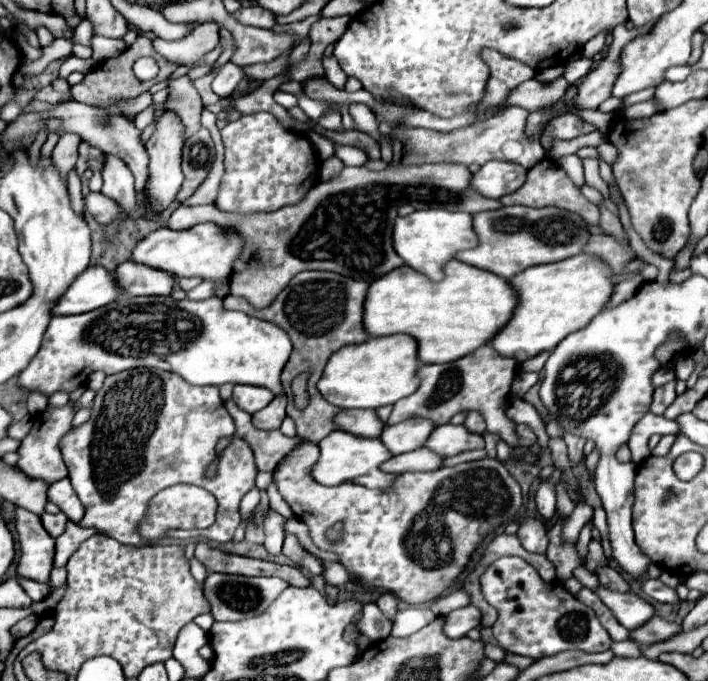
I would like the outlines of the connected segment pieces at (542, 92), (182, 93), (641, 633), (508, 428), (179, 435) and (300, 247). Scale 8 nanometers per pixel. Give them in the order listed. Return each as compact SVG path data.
M564 77L552 81L552 83L540 83L536 79L530 79L522 85L518 85L516 89L512 89L506 97L506 101L502 103L502 107L494 113L494 115L500 115L506 107L524 107L528 111L542 111L550 105L554 105L556 101L562 99L564 91L568 87L568 81Z
M188 77L172 79L168 85L168 99L164 103L164 111L170 111L180 117L184 125L184 141L190 139L202 125L200 125L200 113L204 111L204 105L200 101L198 91L194 89L192 81Z
M654 615L650 621L646 621L644 625L640 625L638 629L632 629L628 637L632 641L638 641L640 645L650 645L650 643L664 641L664 639L668 639L674 633L680 633L680 631L682 631L680 625L670 623L670 621L664 621L662 617Z
M484 345L476 349L476 353L468 353L458 361L440 363L440 365L424 365L420 367L420 387L416 393L400 399L394 403L392 415L388 421L406 421L412 417L428 417L430 421L444 421L448 423L460 411L478 411L484 421L488 423L490 433L502 435L508 445L516 445L518 437L514 435L516 423L512 423L506 413L504 405L510 399L510 387L518 371L518 361L512 357L500 355L492 345Z
M128 369L116 375L108 375L104 379L102 389L96 393L92 403L92 415L80 427L72 427L60 441L60 451L64 463L68 467L68 477L78 491L78 497L84 505L84 517L78 523L80 527L92 527L98 533L104 533L128 547L146 547L150 545L138 533L138 525L148 513L150 499L176 483L190 483L210 491L218 501L216 523L202 529L202 531L184 531L184 529L170 529L168 539L198 539L206 537L218 543L232 541L236 527L240 525L240 499L254 487L256 479L256 463L250 445L244 439L234 437L232 445L222 453L218 459L218 469L214 477L206 477L206 469L210 463L216 461L216 443L220 437L232 437L236 433L234 419L228 415L226 407L222 405L218 387L196 387L184 381L176 373L160 371L160 369Z
M396 163L384 171L370 171L364 167L344 167L328 181L318 181L308 189L308 197L296 205L280 207L270 213L224 213L216 205L186 207L180 205L168 219L168 227L182 231L198 223L216 223L222 229L238 231L244 239L244 253L236 261L230 293L244 297L252 307L268 307L268 303L284 289L290 279L308 269L322 269L364 279L366 283L404 265L392 247L392 227L400 201L428 199L428 209L466 211L476 215L480 211L500 209L498 199L482 197L470 187L472 173L464 165L420 165L406 167Z

